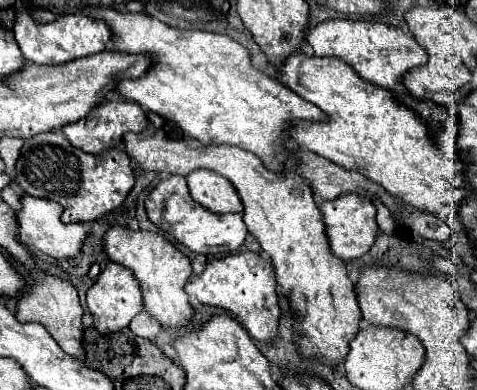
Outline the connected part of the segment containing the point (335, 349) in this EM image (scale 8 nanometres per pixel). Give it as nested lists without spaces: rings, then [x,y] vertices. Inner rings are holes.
[[[148,126],[148,130],[140,134],[126,132],[122,144],[128,156],[136,160],[142,170],[188,176],[198,168],[206,168],[228,178],[244,204],[244,224],[248,226],[248,232],[260,242],[262,250],[274,264],[280,296],[288,298],[292,310],[298,314],[294,328],[302,334],[298,340],[300,354],[334,366],[344,360],[348,354],[348,342],[358,334],[362,318],[354,282],[346,274],[346,264],[332,254],[324,230],[326,226],[312,198],[312,190],[294,168],[270,172],[258,156],[242,148],[228,144],[204,146],[192,138],[174,140],[154,126]]]

